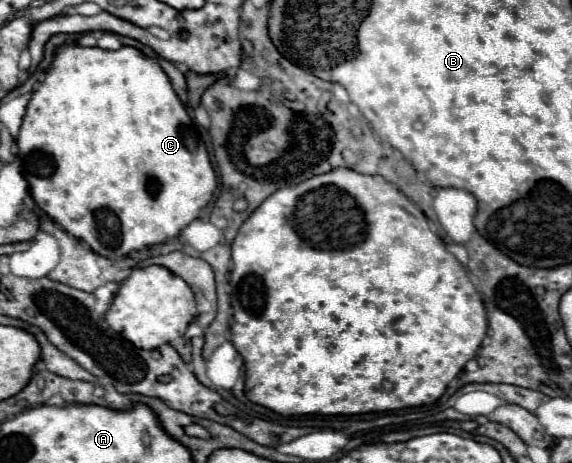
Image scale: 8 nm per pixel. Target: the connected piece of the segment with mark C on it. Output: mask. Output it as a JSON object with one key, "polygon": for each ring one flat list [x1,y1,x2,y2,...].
{"polygon":[[62,45,54,55,52,69,48,71,44,83,32,93,16,145,18,145,18,159,22,163,22,173,30,185,30,195,36,201,36,205,44,213,48,213,58,225,62,225,64,231,78,237,80,241,86,241,94,249,94,253,102,253,102,257,110,257,110,259,118,259,118,257,128,255,130,251,138,251,138,249,174,239,210,203,212,193,218,185,216,173,208,159,206,145,204,145,204,141,200,141,198,131,194,131,192,121,190,121,184,105,180,103,178,95,174,93,166,73,154,59,142,55,134,47,122,47,118,51,104,51,98,47]]}

